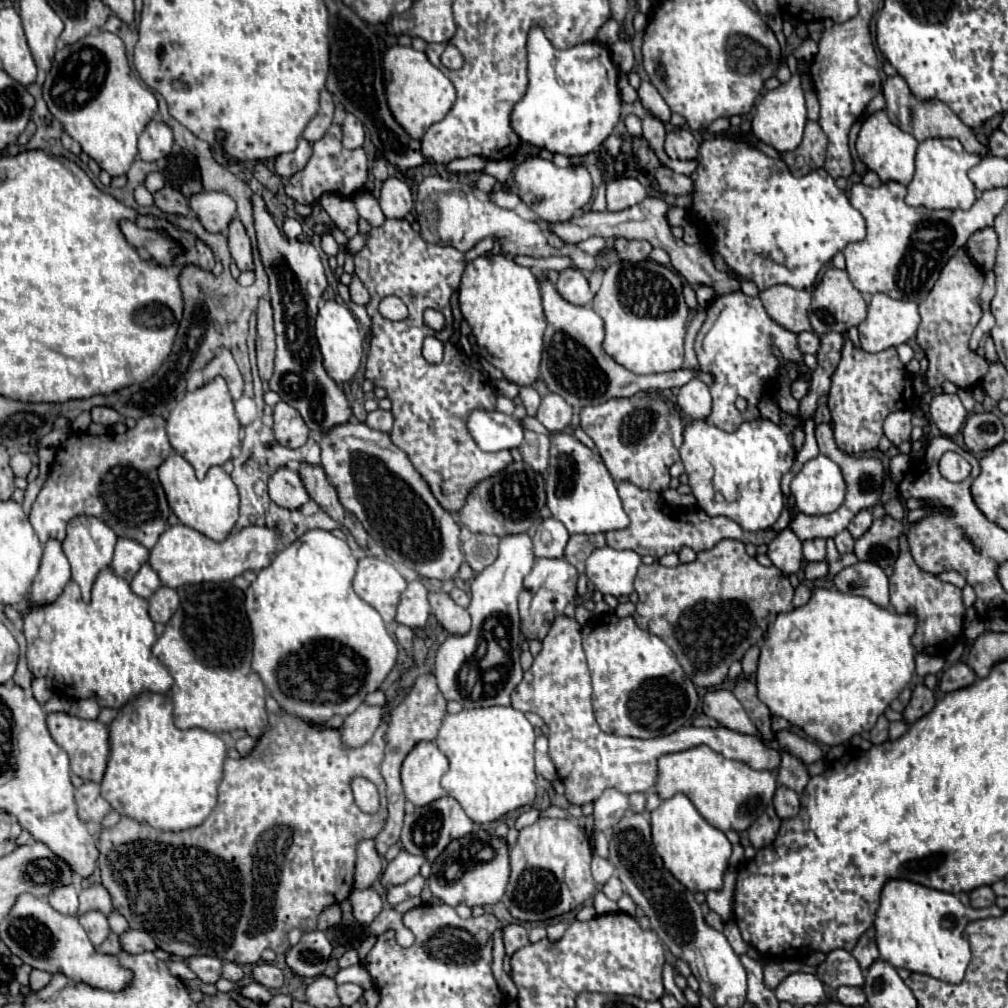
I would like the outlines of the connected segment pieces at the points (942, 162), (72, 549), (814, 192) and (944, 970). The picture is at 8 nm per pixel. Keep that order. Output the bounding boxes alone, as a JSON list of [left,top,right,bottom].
[[906,139,982,209],[62,515,116,603],[688,135,866,291],[874,879,984,983]]

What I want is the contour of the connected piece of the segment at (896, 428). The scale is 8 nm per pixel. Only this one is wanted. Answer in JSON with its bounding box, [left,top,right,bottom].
[884,411,912,447]

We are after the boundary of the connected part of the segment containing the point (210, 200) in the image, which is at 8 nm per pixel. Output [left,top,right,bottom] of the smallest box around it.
[190,191,236,233]

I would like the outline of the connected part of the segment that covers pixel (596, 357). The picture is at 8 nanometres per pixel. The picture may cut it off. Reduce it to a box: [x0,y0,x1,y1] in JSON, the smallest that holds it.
[538,277,698,409]

